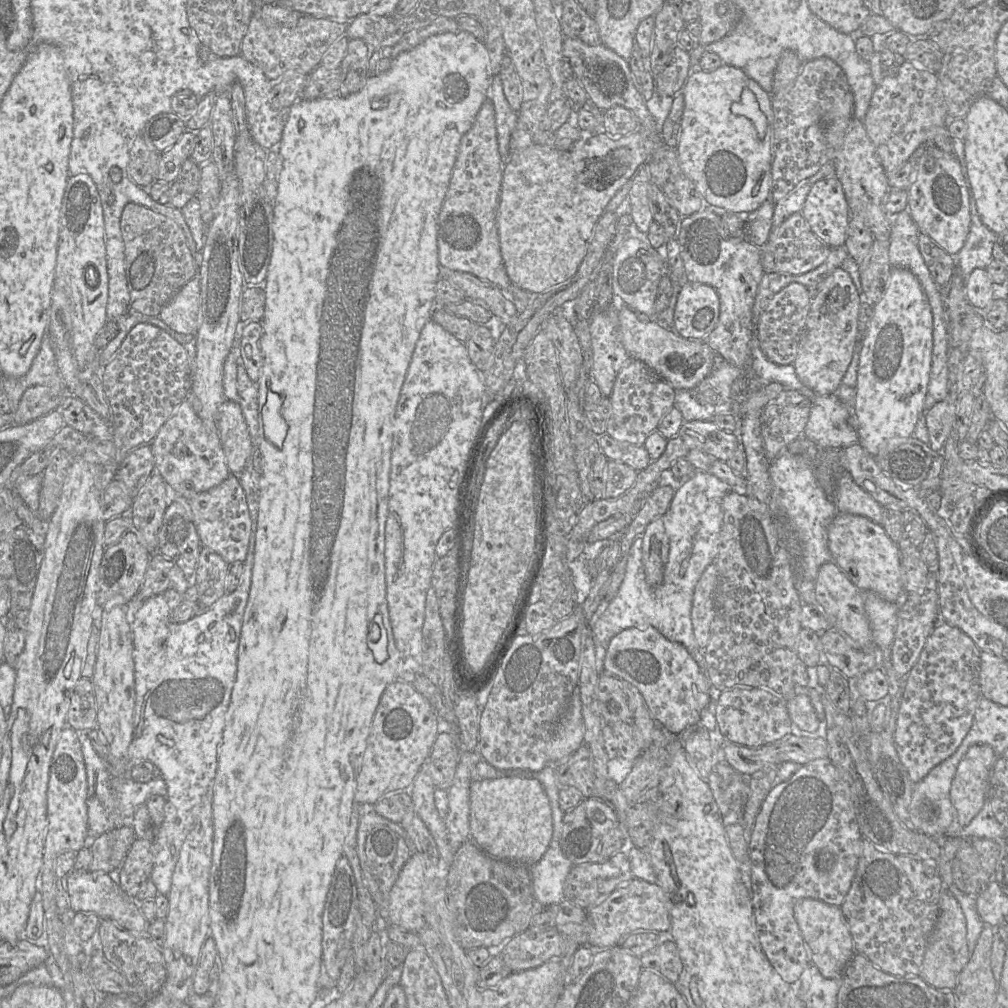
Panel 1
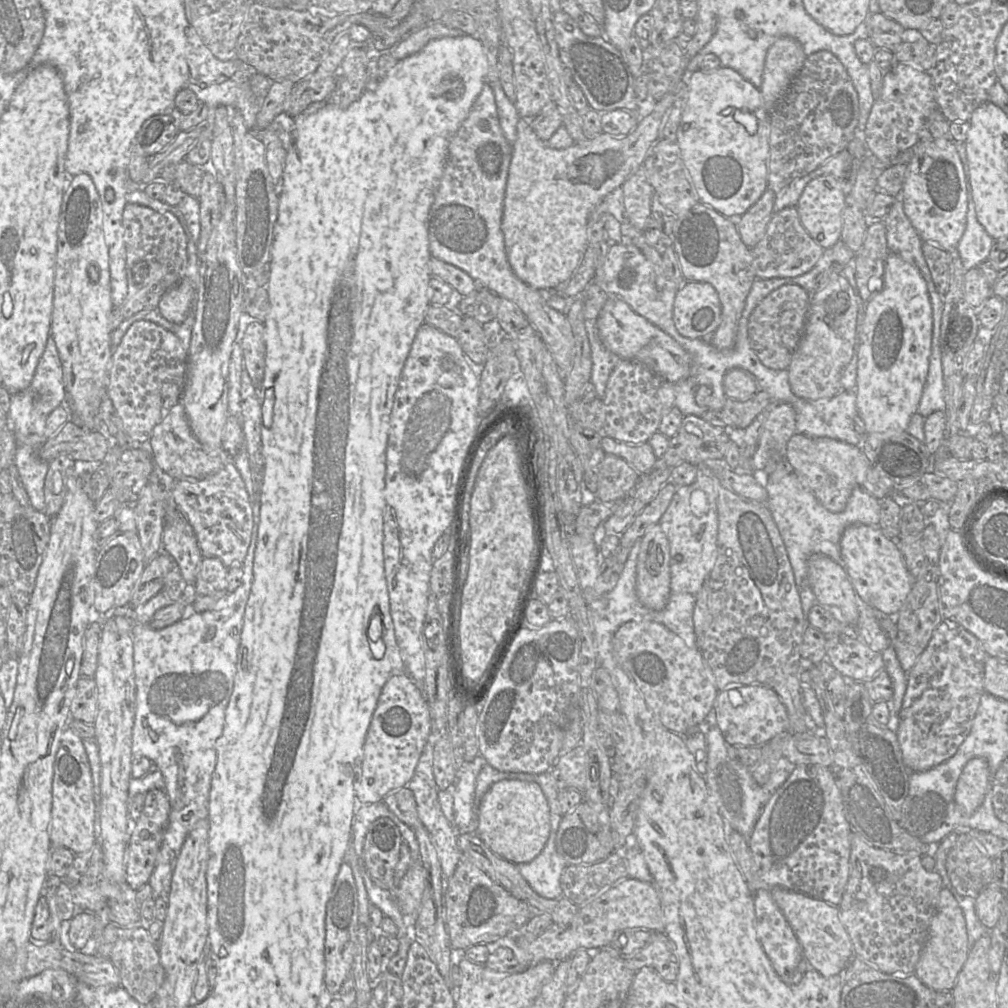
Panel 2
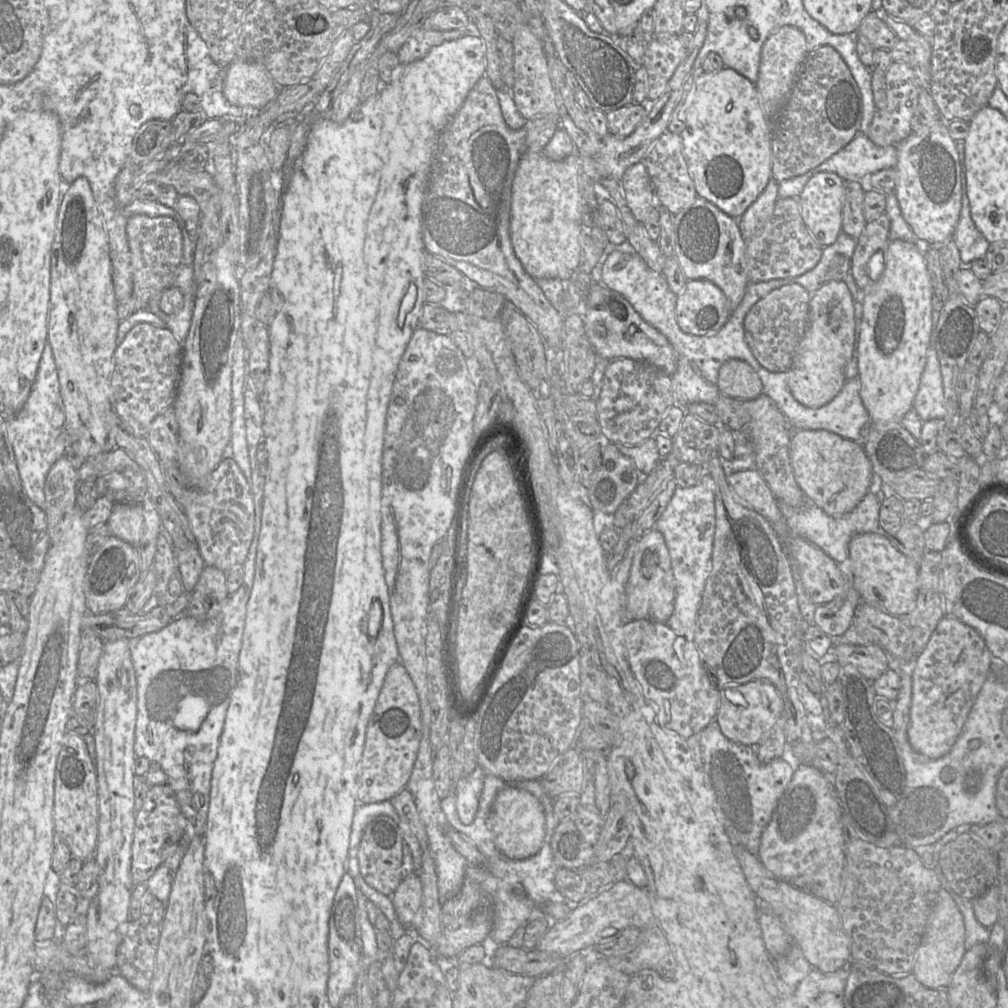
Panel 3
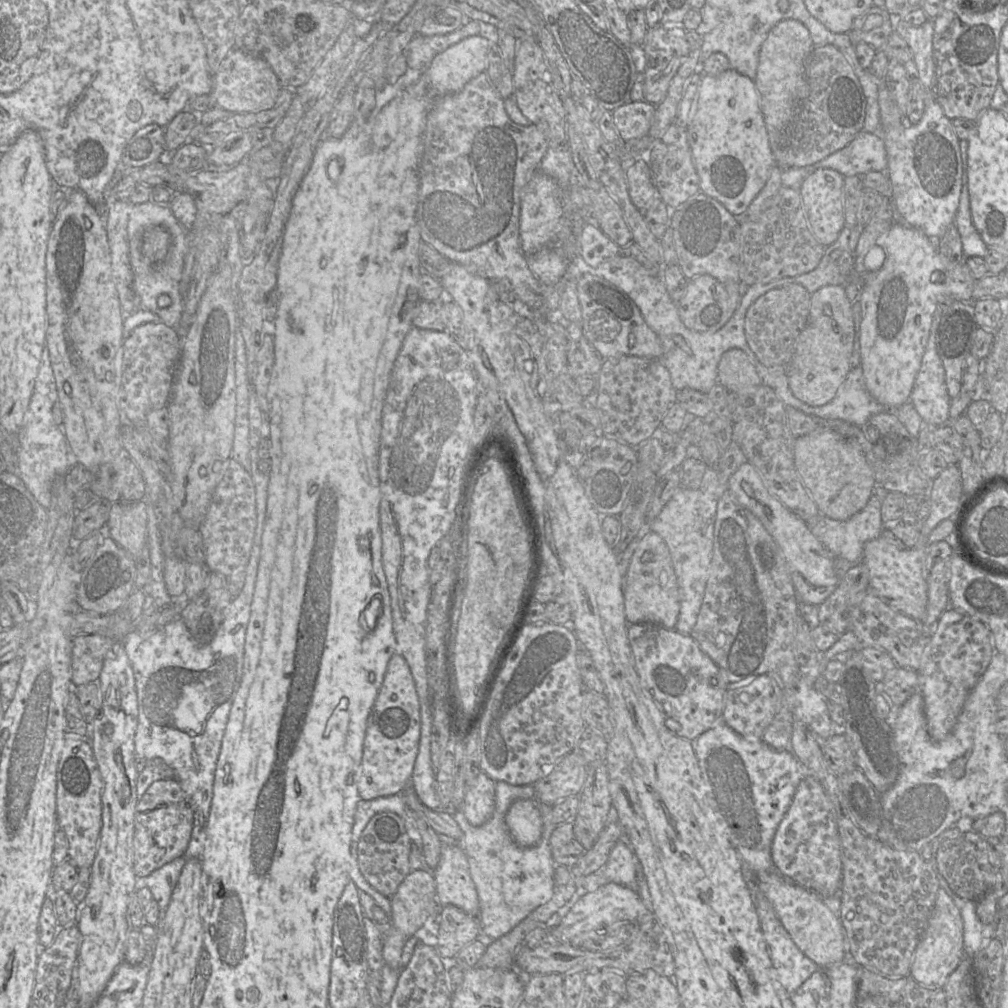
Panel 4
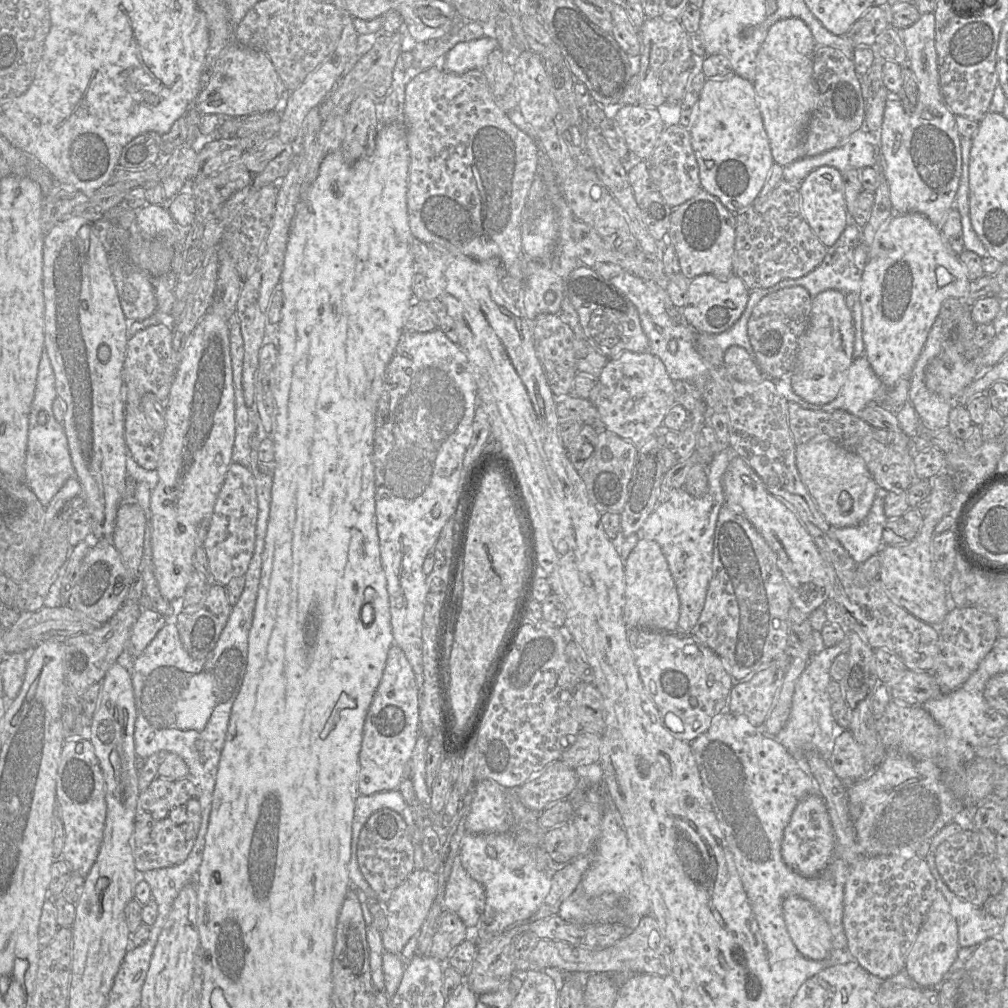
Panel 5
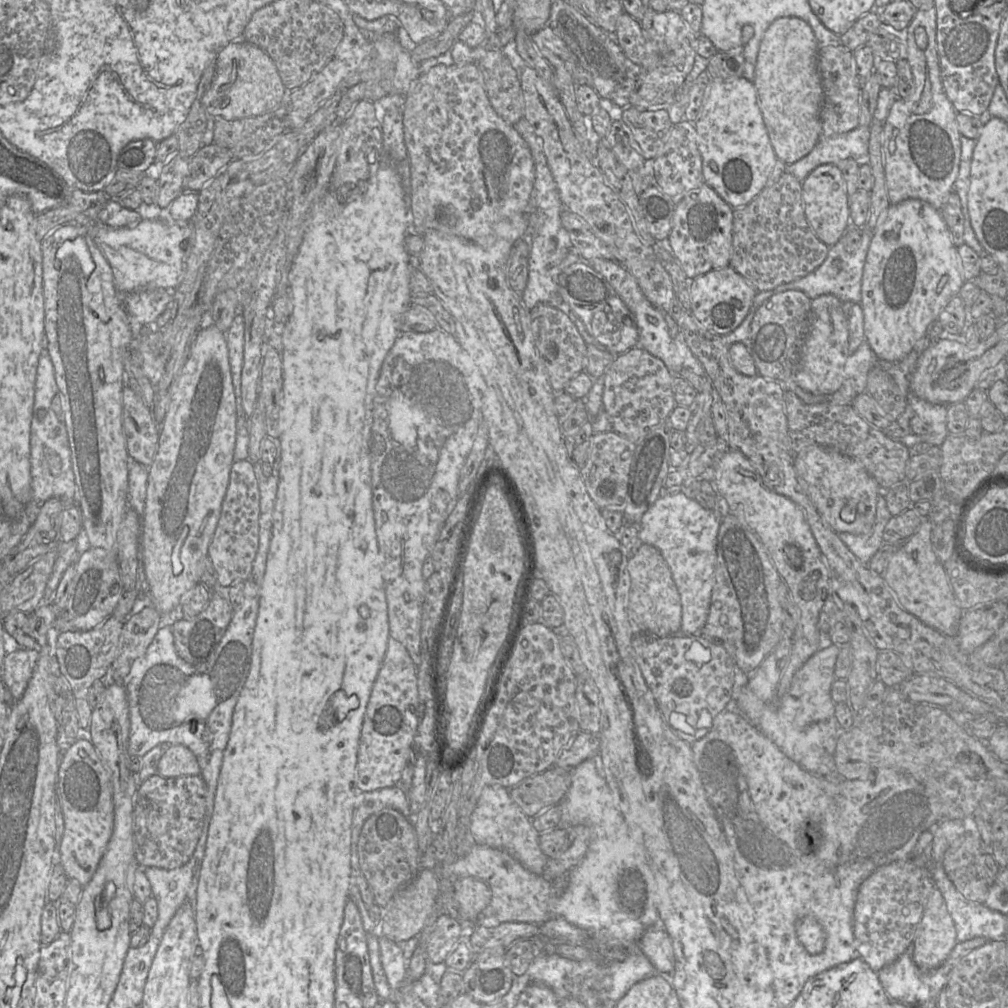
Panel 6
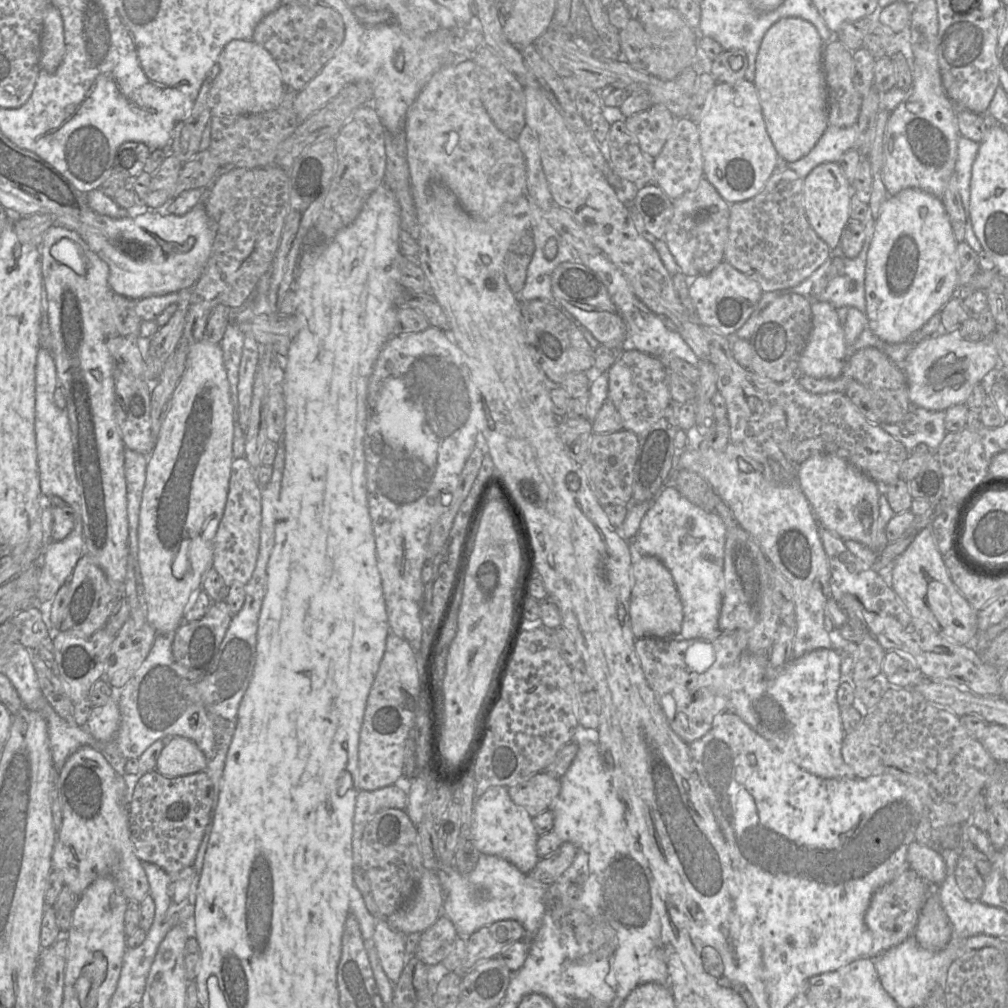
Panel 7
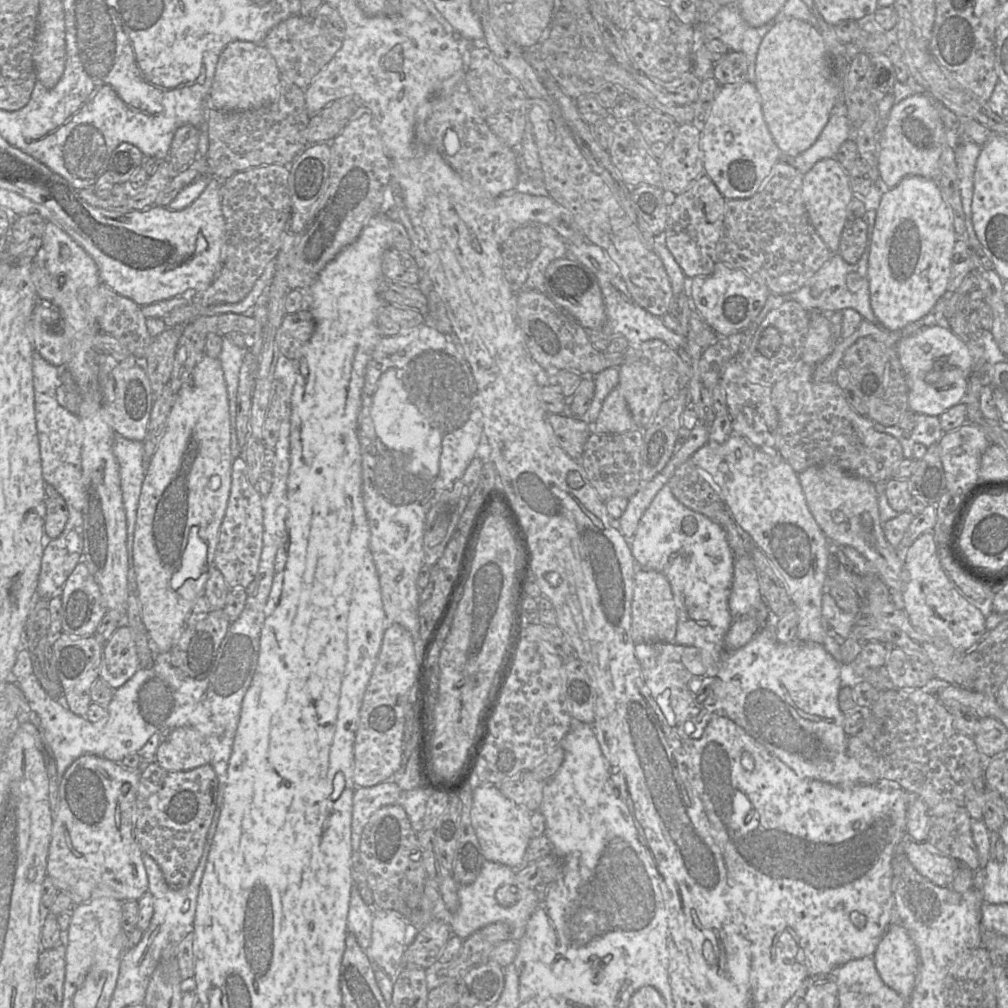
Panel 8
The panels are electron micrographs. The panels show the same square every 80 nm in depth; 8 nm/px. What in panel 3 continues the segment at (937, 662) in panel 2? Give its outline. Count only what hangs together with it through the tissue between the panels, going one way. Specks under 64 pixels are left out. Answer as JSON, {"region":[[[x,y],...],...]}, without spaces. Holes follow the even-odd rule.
{"region":[[[942,617],[925,648],[913,662],[907,734],[914,750],[931,759],[940,758],[950,751],[991,673],[992,659],[983,638],[975,629],[953,617]]]}

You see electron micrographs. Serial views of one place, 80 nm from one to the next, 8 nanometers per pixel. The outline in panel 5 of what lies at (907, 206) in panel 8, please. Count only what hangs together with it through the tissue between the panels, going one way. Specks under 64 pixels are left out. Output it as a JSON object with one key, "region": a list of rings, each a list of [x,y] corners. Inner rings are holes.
{"region":[[[915,212],[894,214],[888,220],[868,249],[868,261],[862,273],[859,292],[864,356],[886,387],[893,388],[899,380],[910,378],[942,303],[950,297],[966,299],[969,284],[959,256],[950,253],[941,239],[939,228],[924,215]]]}

